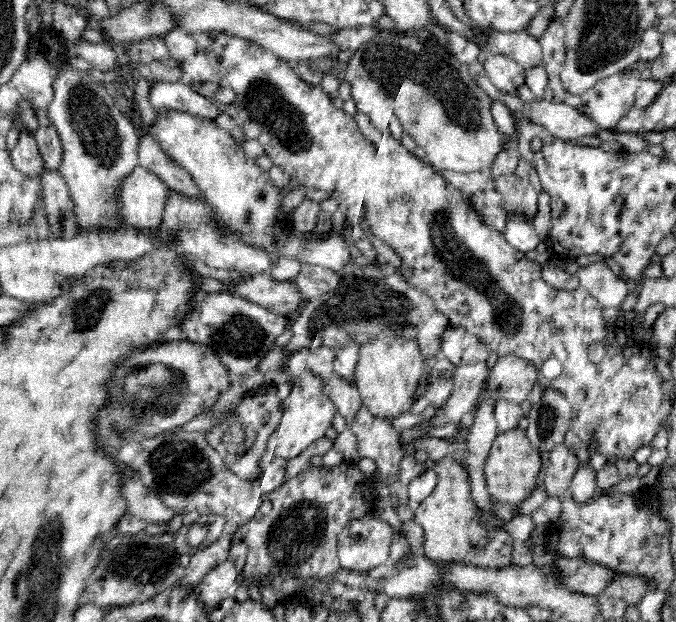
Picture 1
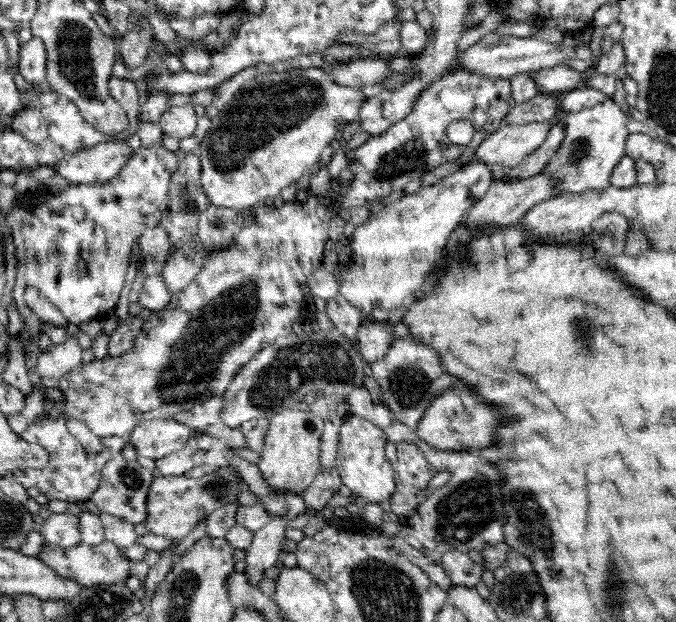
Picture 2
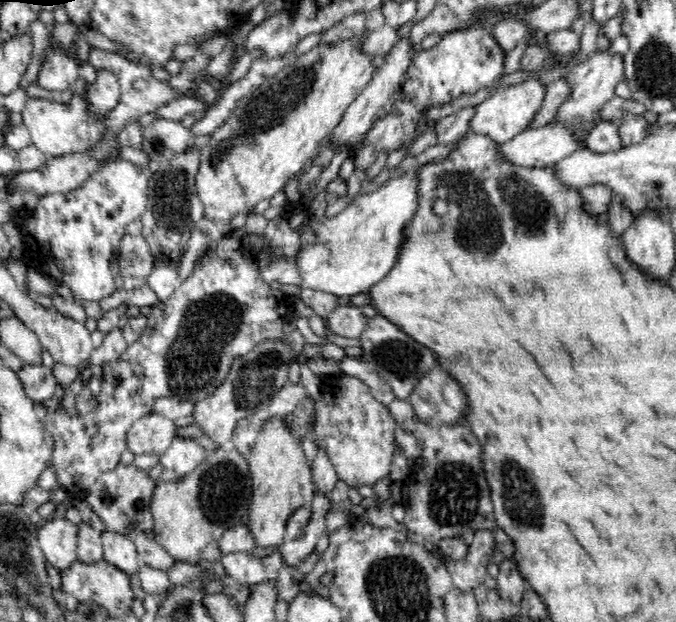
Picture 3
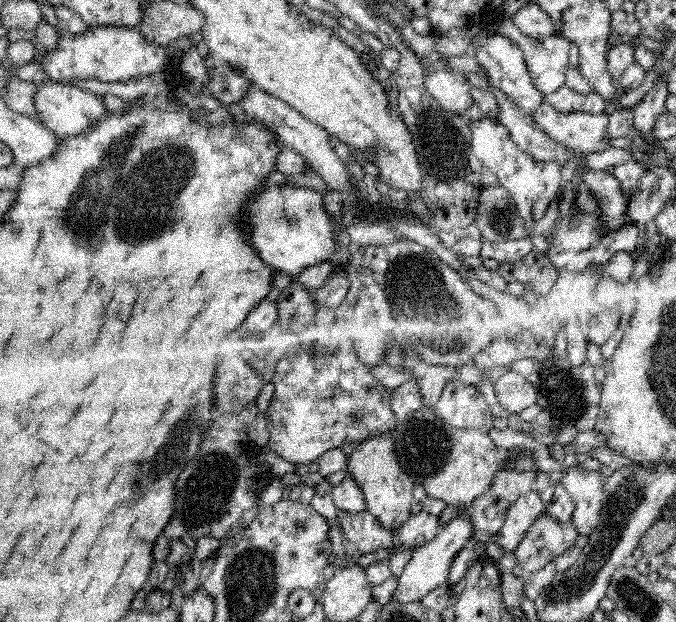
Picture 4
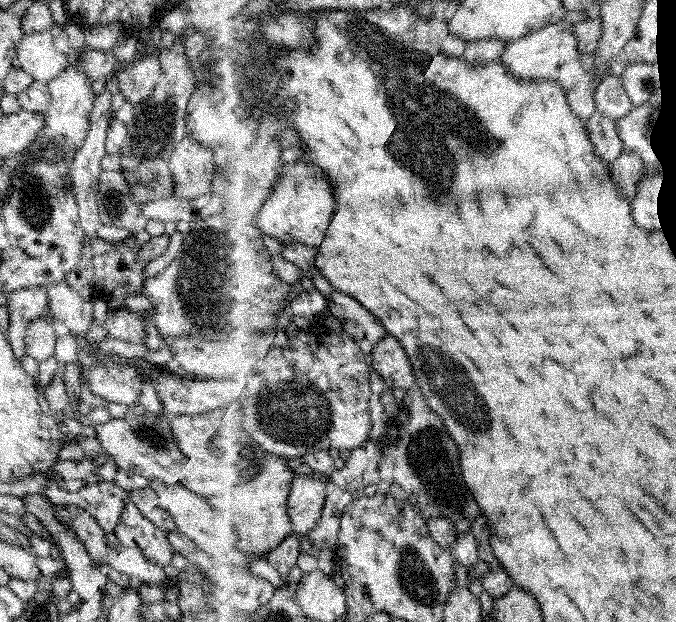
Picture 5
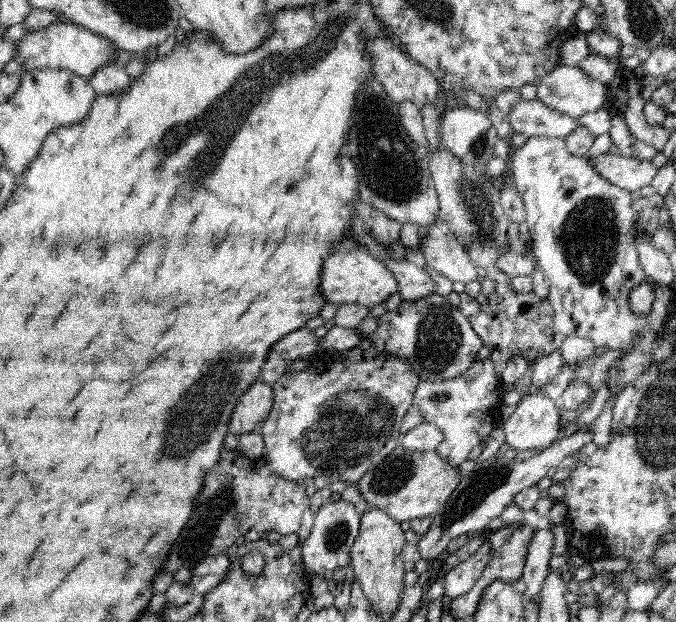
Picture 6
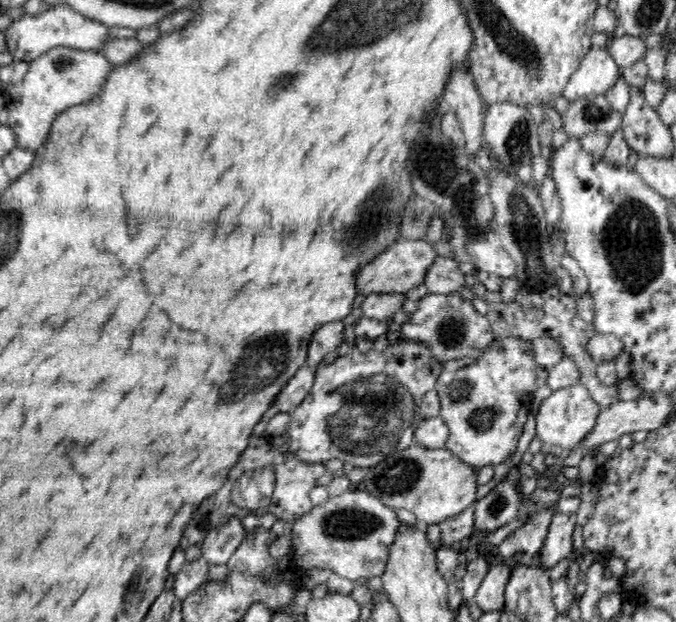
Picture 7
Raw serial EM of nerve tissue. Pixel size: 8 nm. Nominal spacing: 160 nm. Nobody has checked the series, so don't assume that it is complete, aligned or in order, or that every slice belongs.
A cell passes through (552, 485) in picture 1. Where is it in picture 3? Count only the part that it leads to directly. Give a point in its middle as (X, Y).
(117, 549)

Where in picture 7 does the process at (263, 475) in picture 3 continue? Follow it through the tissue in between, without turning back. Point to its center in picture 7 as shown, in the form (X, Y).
(411, 580)

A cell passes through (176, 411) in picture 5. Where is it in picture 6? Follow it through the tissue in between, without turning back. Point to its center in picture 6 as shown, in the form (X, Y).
(424, 438)

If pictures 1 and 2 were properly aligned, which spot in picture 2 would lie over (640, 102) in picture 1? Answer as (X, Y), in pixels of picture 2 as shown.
(38, 131)

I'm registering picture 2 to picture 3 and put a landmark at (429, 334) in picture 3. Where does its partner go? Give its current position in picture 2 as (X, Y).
(429, 368)

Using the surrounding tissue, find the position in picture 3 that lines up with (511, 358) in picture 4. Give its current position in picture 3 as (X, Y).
(141, 407)

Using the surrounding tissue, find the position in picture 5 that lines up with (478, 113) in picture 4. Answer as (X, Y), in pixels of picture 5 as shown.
(117, 95)

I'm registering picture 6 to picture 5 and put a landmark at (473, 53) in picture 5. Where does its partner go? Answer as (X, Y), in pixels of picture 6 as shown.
(130, 96)

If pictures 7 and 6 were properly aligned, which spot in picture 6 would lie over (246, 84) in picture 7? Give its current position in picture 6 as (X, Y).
(209, 105)

